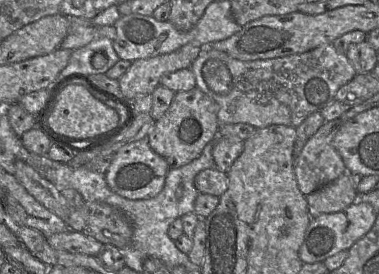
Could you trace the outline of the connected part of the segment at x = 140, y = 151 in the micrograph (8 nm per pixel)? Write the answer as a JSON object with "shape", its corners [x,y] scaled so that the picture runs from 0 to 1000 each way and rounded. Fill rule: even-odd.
{"shape":[[[383,500],[317,540],[274,639],[285,682],[301,704],[335,726],[364,730],[412,719],[433,682],[446,620],[438,584],[398,544]]]}

